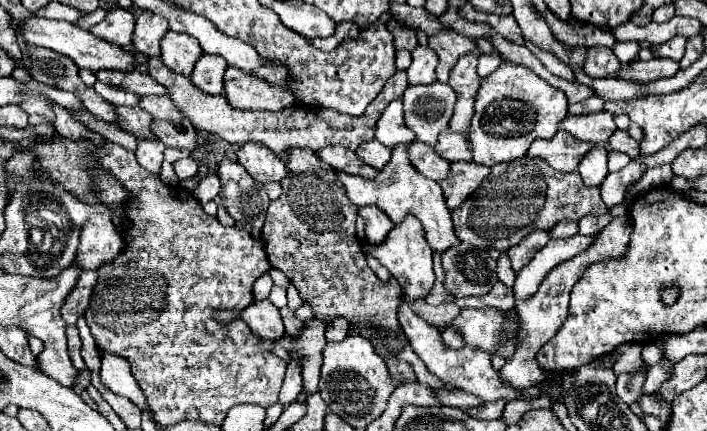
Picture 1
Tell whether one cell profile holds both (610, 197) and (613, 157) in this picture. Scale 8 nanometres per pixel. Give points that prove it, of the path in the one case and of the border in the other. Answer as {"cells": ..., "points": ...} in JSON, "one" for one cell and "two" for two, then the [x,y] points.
{"cells":"two","points":[[609,173],[619,172],[620,170],[626,169],[628,167],[628,164],[632,161]]}

